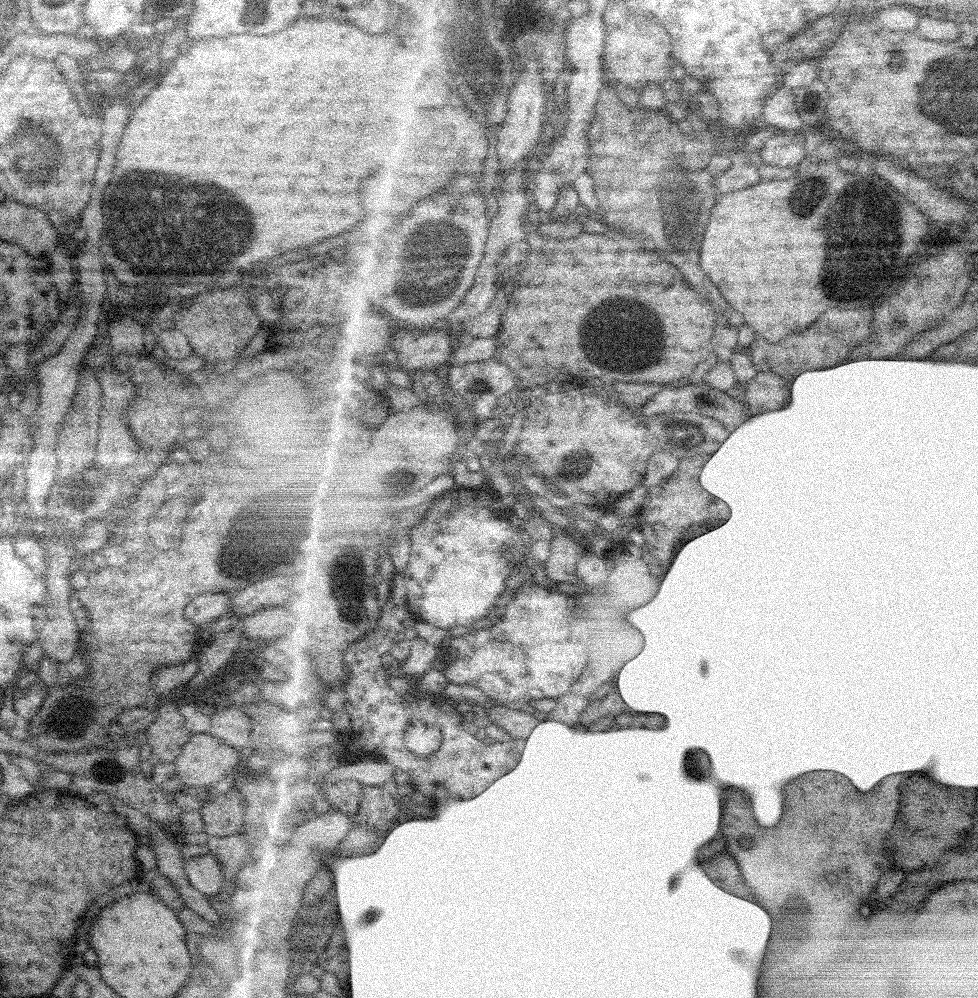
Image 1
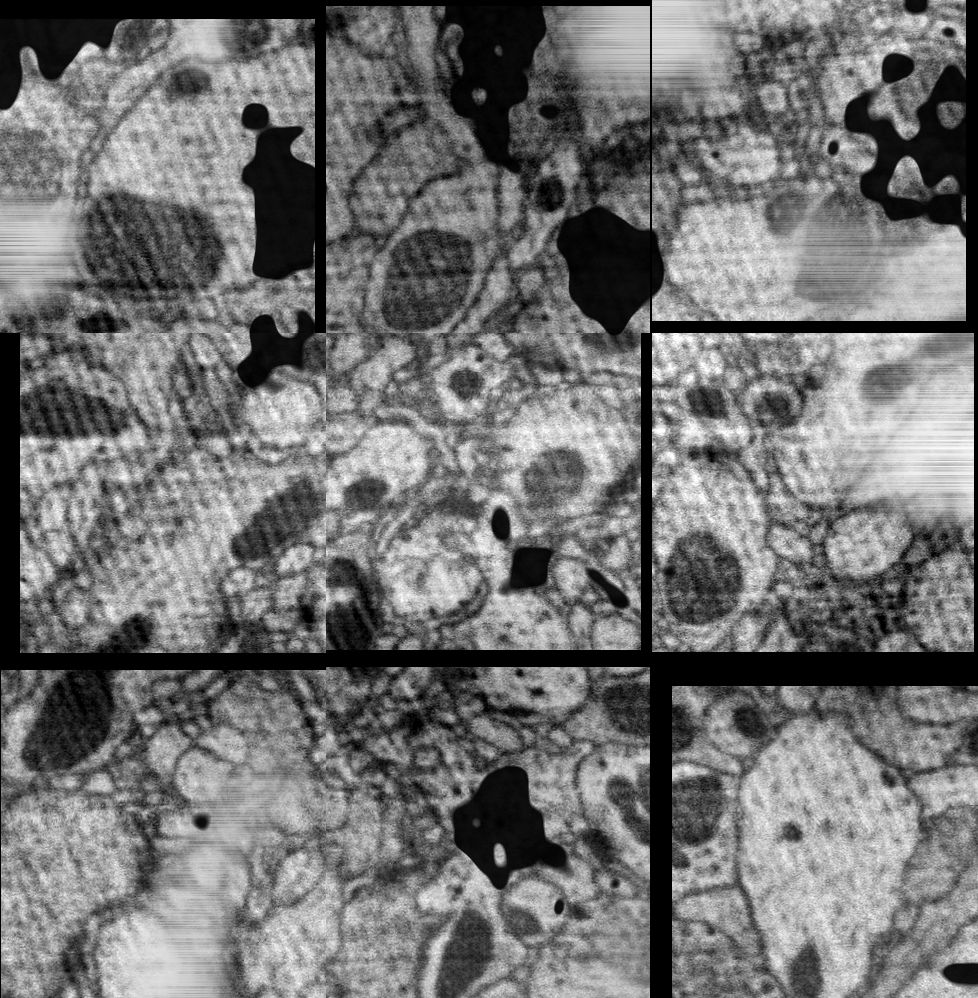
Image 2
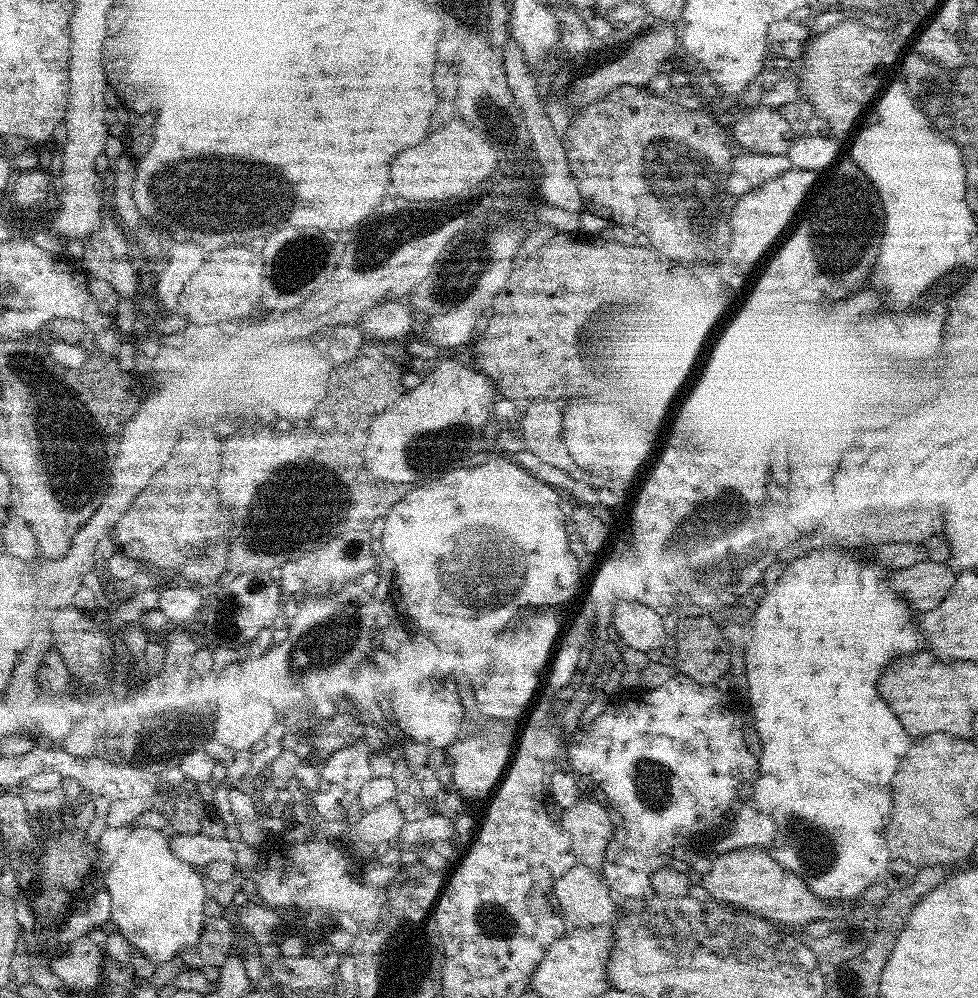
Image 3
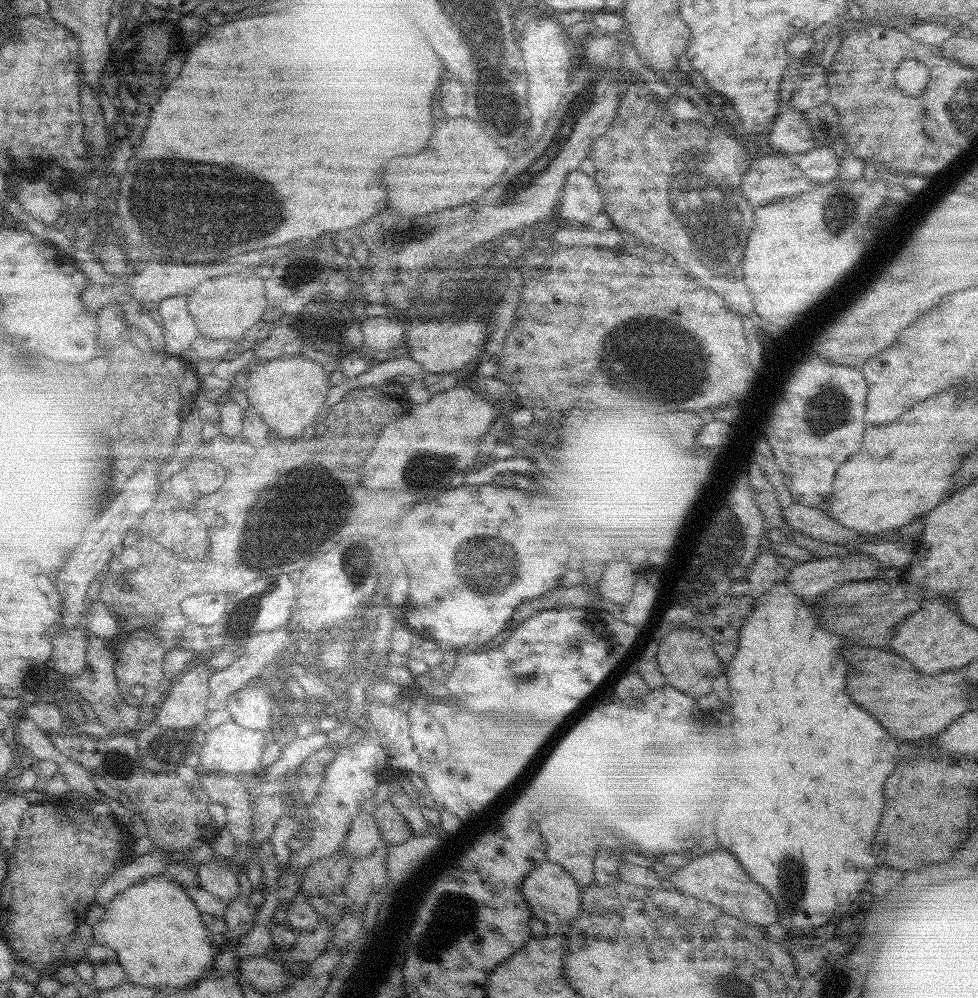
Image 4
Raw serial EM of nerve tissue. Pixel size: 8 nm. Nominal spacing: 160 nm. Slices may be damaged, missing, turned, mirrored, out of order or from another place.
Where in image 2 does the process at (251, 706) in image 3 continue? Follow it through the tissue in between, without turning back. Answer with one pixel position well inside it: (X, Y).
(200, 779)

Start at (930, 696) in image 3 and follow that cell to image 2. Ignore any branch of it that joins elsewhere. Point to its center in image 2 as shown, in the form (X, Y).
(863, 692)

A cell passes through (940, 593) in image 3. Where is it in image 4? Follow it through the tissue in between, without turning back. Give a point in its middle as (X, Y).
(865, 613)

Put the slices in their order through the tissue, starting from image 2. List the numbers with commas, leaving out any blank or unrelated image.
2, 1, 4, 3

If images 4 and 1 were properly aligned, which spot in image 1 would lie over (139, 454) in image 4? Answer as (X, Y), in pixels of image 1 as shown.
(132, 458)

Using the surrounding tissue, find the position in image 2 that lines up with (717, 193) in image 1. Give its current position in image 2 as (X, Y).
(704, 189)

